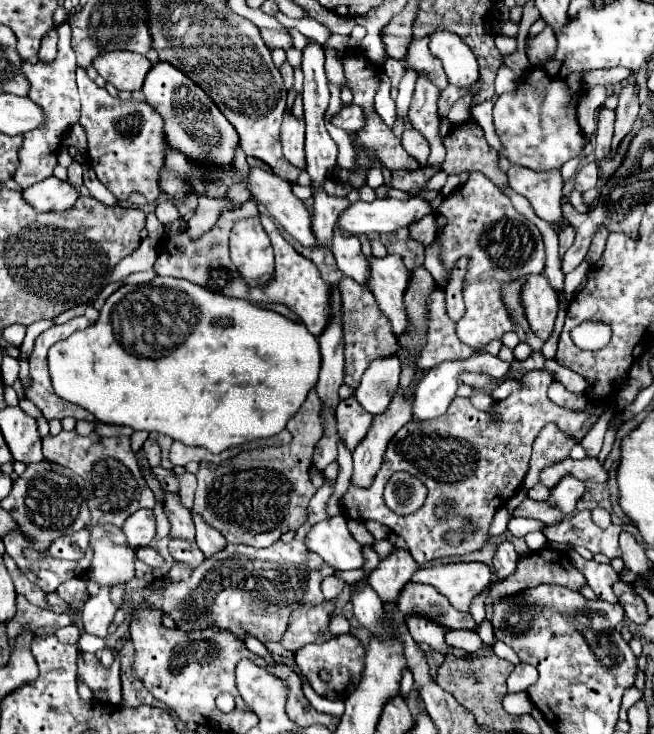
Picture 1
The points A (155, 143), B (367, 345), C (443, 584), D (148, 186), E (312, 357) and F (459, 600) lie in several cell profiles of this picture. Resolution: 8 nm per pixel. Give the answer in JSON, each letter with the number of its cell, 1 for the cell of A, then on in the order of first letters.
{"A":1,"B":2,"C":3,"D":1,"E":4,"F":3}

